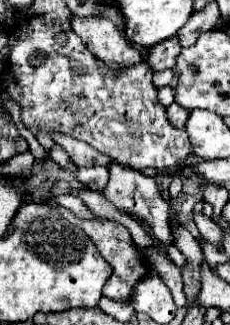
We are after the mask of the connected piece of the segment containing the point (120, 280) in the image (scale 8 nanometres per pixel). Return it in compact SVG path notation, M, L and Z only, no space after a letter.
M59 208L59 214L61 214L65 220L69 220L71 224L75 224L77 228L81 228L81 230L93 240L93 244L97 246L99 254L111 264L113 276L111 276L111 280L105 282L105 286L103 286L103 296L107 296L107 298L111 298L111 300L115 300L115 302L129 302L131 296L133 296L135 284L137 284L139 280L143 280L143 278L149 274L149 268L147 268L145 262L143 262L143 254L135 248L129 230L127 230L123 224L119 224L119 222L109 222L109 220L79 220L79 218L75 218L71 212L67 212L65 208Z

